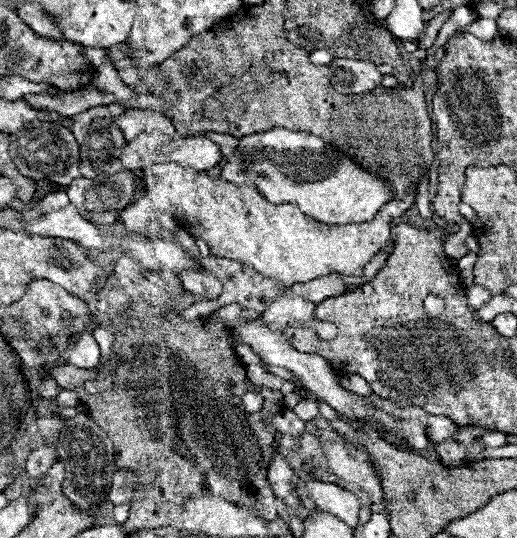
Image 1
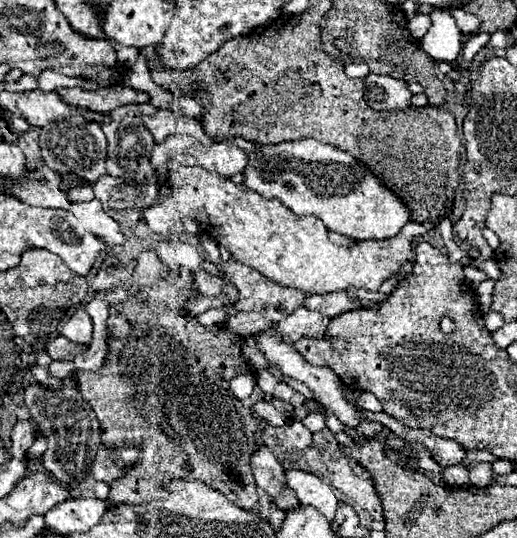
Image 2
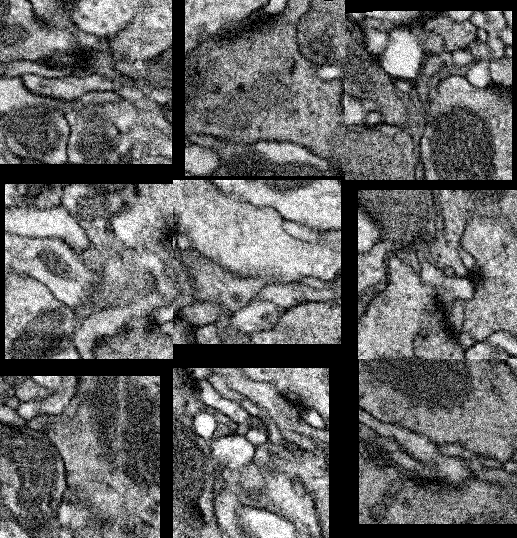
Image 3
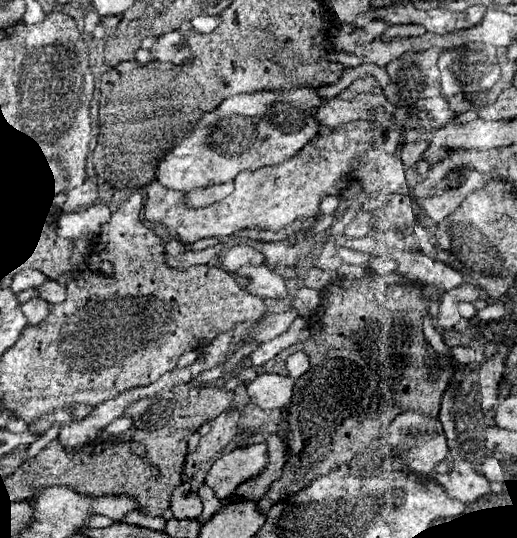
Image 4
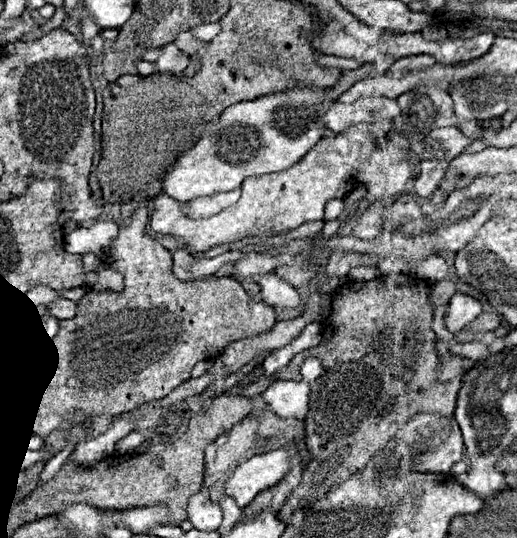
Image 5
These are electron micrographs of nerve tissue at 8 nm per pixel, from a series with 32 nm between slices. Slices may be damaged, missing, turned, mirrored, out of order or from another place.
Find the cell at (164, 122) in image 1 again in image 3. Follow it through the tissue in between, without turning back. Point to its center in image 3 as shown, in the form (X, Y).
(124, 116)

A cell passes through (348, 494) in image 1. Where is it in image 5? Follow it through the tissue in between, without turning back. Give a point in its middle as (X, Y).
(257, 474)

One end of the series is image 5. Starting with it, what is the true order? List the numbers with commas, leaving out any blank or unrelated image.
5, 4, 3, 2, 1

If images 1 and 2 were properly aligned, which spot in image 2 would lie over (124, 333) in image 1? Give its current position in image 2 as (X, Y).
(118, 309)

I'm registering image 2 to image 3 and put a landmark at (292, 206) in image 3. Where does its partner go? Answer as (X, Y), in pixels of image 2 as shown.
(334, 215)

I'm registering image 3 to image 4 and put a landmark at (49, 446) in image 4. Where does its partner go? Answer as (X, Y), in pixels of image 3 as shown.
(482, 485)

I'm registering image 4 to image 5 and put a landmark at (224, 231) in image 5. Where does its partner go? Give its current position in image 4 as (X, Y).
(217, 222)

